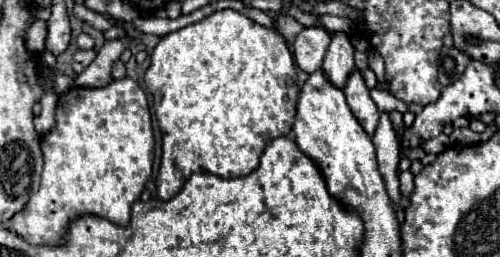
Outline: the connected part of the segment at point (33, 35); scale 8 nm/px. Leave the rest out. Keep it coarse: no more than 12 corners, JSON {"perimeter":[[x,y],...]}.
{"perimeter":[[34,21],[26,33],[26,47],[32,53],[44,49],[46,23]]}

